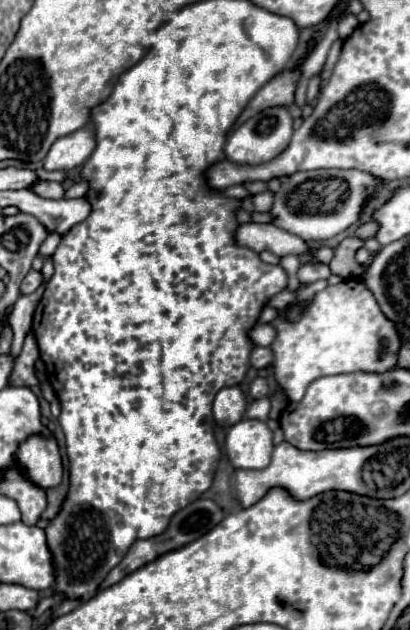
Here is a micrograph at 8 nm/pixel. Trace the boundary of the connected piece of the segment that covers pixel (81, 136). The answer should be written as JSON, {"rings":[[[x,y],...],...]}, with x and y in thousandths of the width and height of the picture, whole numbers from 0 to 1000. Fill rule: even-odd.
{"rings":[[[207,200],[168,216],[144,219],[115,251],[105,254],[110,270],[178,270],[188,263],[202,263],[202,254],[222,248],[232,238],[232,210],[222,210],[222,200]]]}

